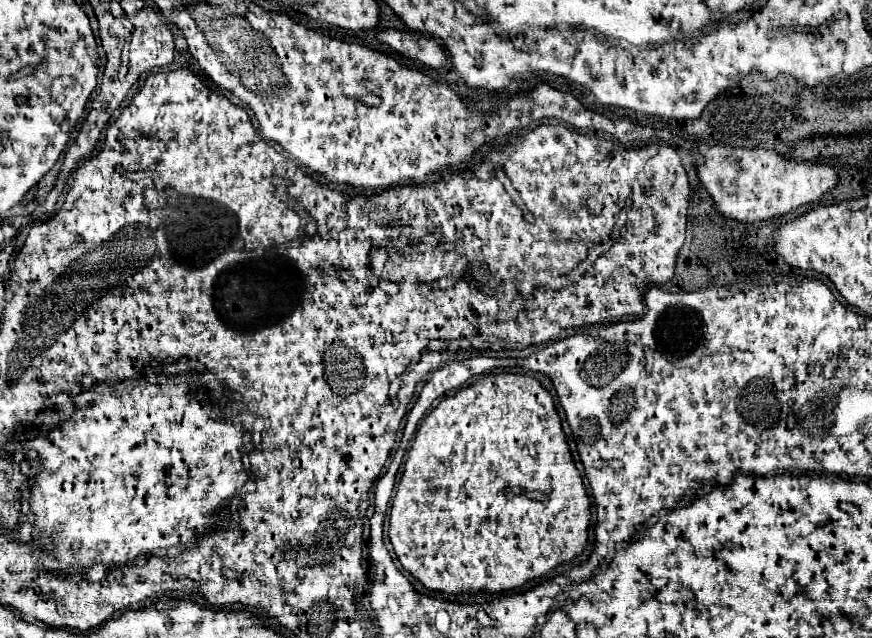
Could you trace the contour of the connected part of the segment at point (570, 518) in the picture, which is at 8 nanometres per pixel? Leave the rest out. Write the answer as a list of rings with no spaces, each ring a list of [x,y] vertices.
[[[499,374],[499,376],[483,376],[479,382],[461,388],[455,396],[445,398],[439,402],[439,406],[423,420],[419,426],[415,440],[407,452],[407,462],[403,476],[399,480],[391,514],[389,514],[389,540],[393,544],[395,556],[399,558],[401,566],[417,578],[427,590],[437,590],[445,594],[497,594],[505,590],[521,588],[523,584],[543,578],[557,566],[571,562],[575,556],[579,556],[585,550],[587,538],[589,538],[589,526],[591,526],[591,500],[583,488],[583,480],[573,464],[565,434],[561,430],[561,420],[555,410],[551,394],[533,378],[523,374]]]

